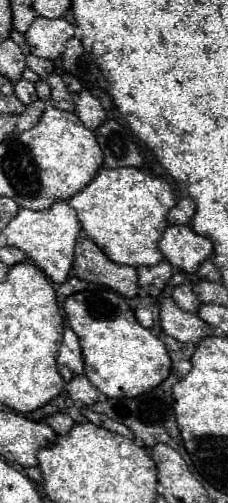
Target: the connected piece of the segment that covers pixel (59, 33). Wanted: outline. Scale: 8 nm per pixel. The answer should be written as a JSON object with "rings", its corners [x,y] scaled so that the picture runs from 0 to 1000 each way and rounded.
{"rings":[[[158,34],[132,58],[114,62],[114,82],[132,89],[132,101],[193,117],[237,117],[272,109],[289,82],[325,70],[325,50],[289,38],[202,38]]]}

